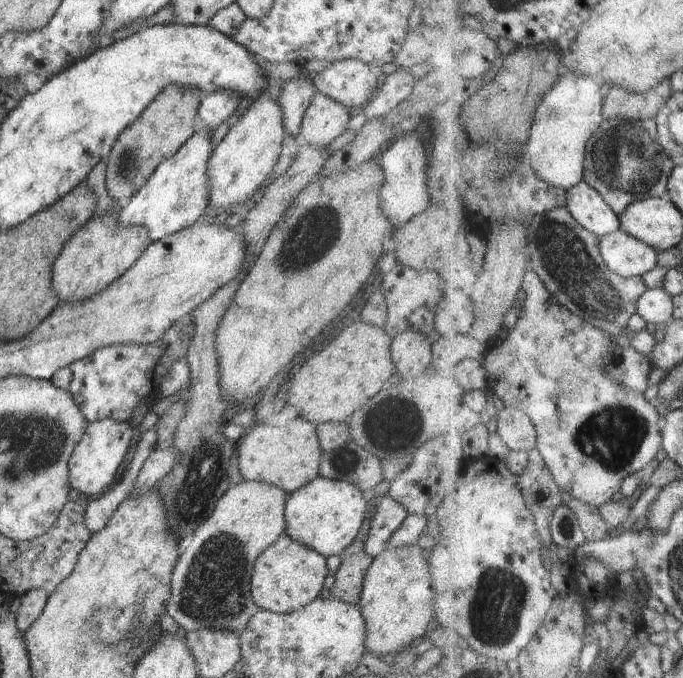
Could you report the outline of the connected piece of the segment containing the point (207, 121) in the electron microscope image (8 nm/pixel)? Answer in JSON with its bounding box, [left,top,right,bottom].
[197,90,240,131]

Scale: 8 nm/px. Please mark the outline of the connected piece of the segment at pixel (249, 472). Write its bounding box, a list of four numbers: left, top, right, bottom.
[235,416,323,495]

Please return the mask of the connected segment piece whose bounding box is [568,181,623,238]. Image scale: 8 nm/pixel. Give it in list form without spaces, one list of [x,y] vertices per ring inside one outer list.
[[[585,181],[569,190],[569,210],[576,221],[600,238],[622,229],[622,219],[603,195]]]

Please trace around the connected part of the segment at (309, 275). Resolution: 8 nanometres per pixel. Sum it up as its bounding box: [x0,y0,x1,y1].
[214,160,396,412]

